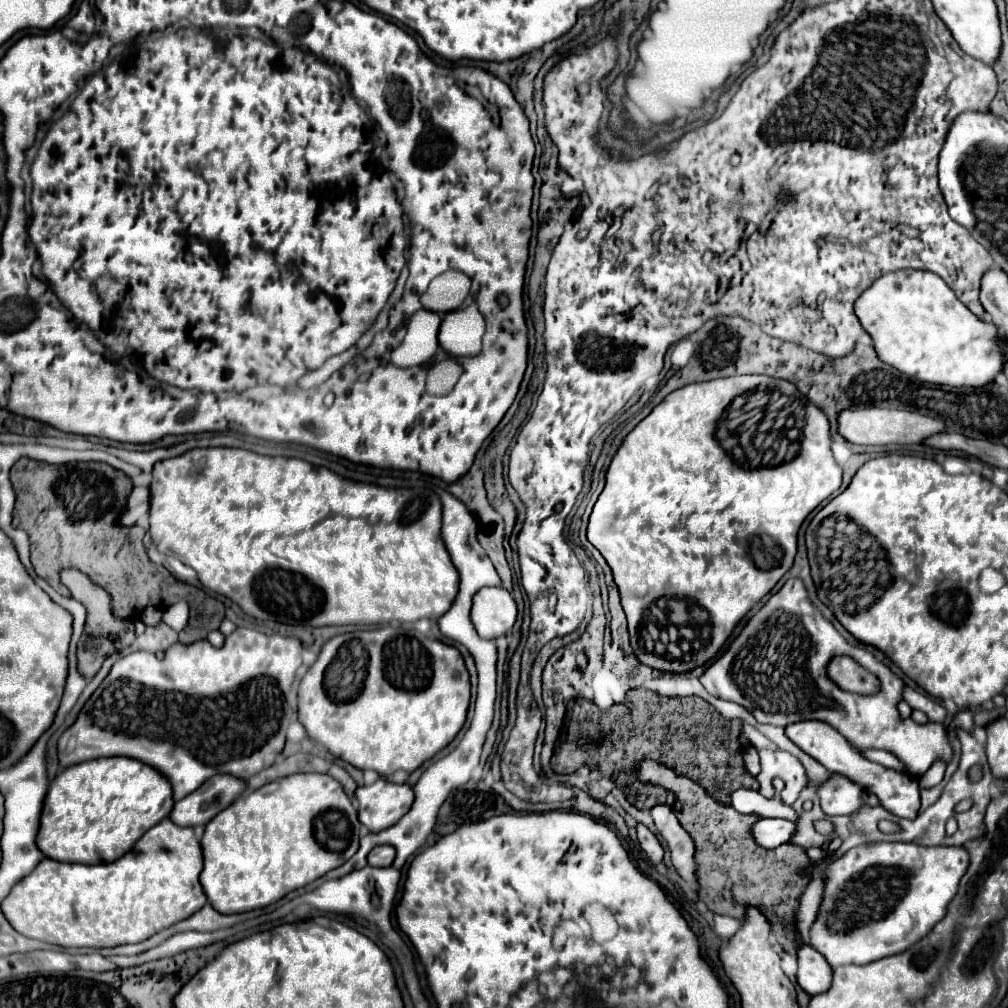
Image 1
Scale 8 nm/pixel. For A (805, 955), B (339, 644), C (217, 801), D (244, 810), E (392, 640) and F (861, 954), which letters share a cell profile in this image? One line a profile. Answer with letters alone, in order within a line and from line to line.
A
B E
C
D
F

